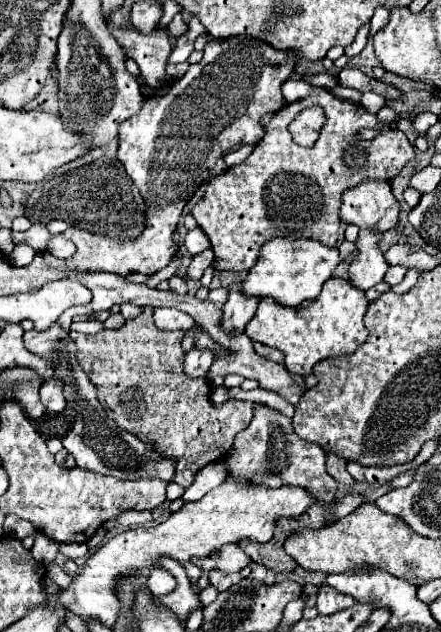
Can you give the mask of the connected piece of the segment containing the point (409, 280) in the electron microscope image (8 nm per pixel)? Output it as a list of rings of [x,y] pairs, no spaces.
[[[408,269],[403,281],[397,285],[392,286],[390,290],[397,294],[403,294],[407,292],[416,284],[420,273],[421,271],[416,269]]]

